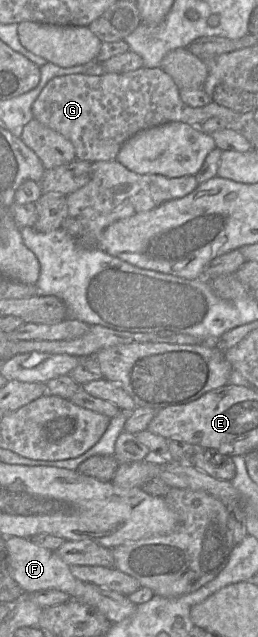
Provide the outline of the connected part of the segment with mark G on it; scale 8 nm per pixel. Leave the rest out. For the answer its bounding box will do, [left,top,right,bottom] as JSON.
[32,67,240,162]

